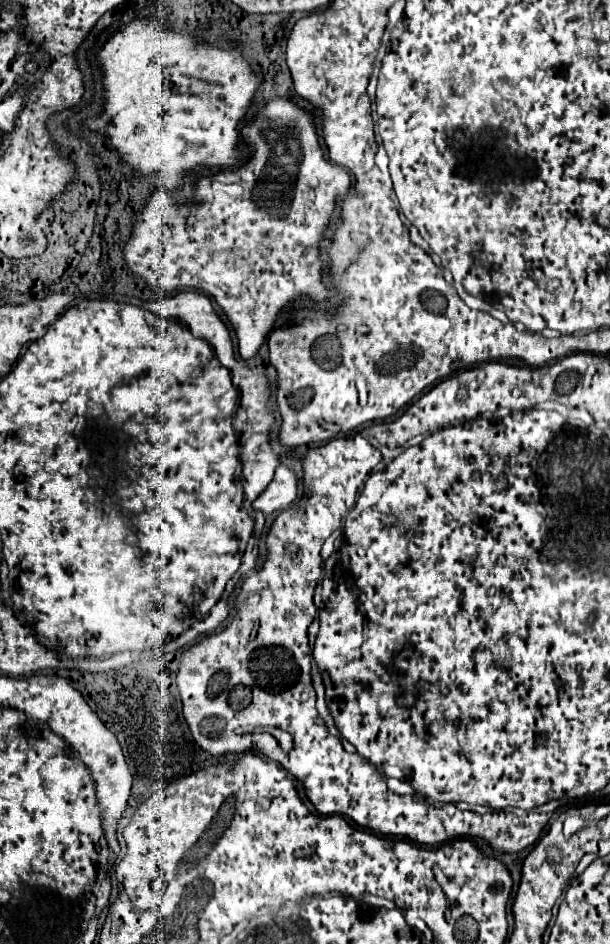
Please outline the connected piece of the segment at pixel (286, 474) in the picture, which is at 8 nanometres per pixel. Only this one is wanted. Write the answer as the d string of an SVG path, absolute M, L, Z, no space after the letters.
M281 464L273 480L265 488L265 492L253 502L253 508L261 510L263 514L271 514L285 510L289 504L295 502L295 498L297 498L297 476L289 466Z

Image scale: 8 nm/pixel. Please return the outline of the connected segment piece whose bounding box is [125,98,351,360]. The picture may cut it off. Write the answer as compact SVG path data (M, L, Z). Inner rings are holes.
M273 98L267 102L267 106L263 108L263 112L259 112L255 116L255 120L243 128L243 138L253 146L255 154L251 158L251 162L245 162L241 168L233 170L233 172L219 172L215 174L213 178L201 178L197 180L195 184L195 202L197 206L195 208L187 208L187 206L181 206L177 204L169 192L165 188L159 188L153 192L153 196L149 198L147 206L143 208L143 212L135 214L135 224L133 224L133 236L131 240L127 242L125 246L125 260L127 260L127 266L133 274L141 276L143 280L147 280L155 290L163 290L163 292L173 292L173 290L179 290L179 288L197 288L197 290L203 290L207 294L211 294L217 304L223 308L223 312L229 316L235 332L237 332L237 340L239 340L239 354L243 360L255 356L255 352L259 350L259 346L263 344L265 336L271 332L273 328L273 322L275 322L275 316L279 314L279 310L283 310L289 302L293 302L299 294L307 294L315 300L325 300L327 298L327 290L325 286L321 284L321 260L319 260L319 242L323 240L323 230L325 226L329 224L329 218L333 214L333 208L335 208L335 200L337 196L345 194L351 186L351 178L347 174L345 168L341 166L335 166L335 164L329 164L325 162L323 158L323 152L319 148L319 140L317 140L317 134L315 134L315 128L311 124L311 116L295 106L293 102L289 102L287 98Z

